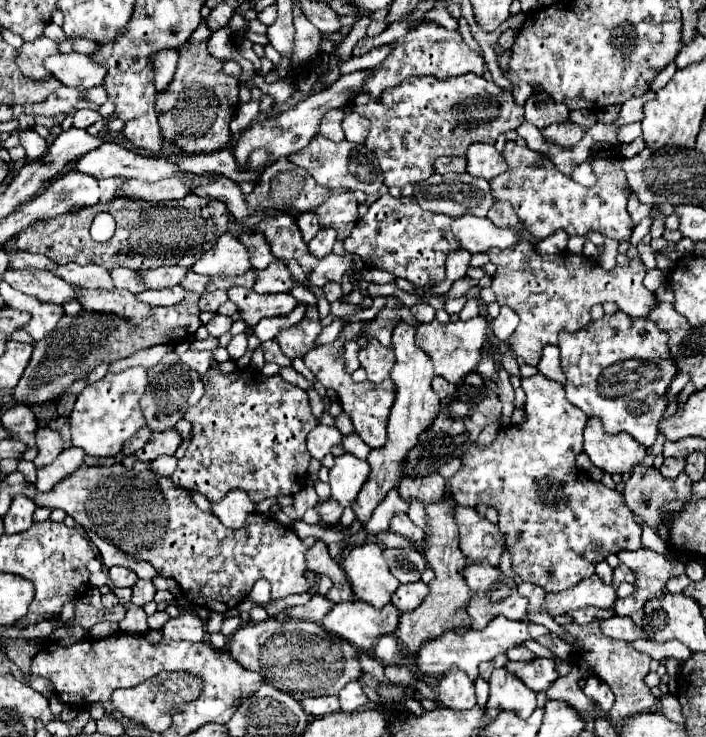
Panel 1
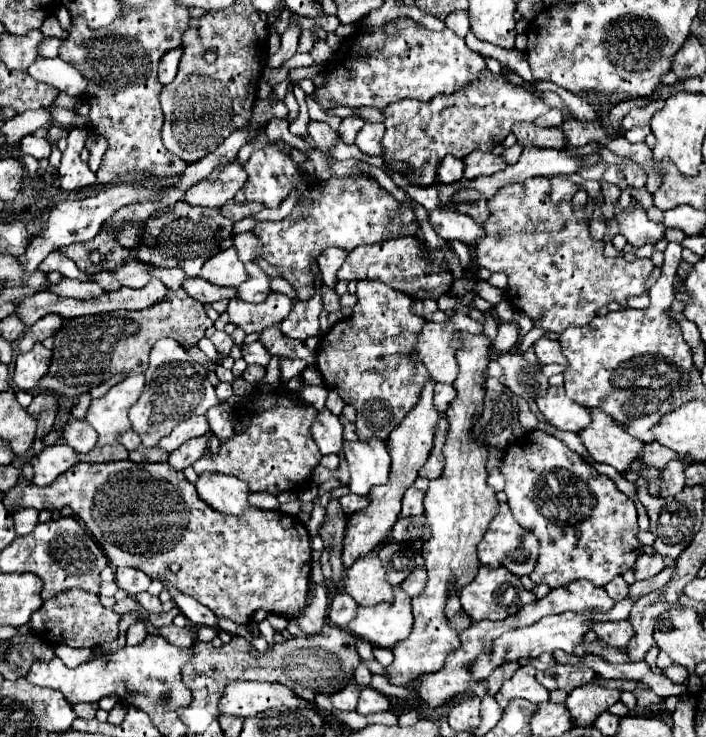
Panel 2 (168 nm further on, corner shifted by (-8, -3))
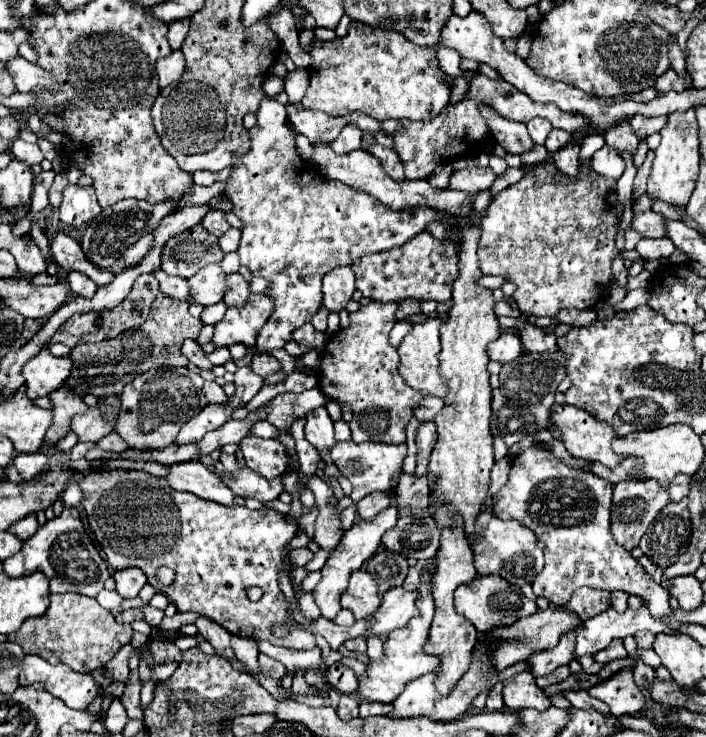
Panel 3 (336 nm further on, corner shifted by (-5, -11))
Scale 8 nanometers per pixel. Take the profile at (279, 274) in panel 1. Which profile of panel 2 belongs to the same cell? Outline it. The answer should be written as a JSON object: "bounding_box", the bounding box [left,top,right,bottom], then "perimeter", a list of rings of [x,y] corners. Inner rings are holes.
{"bounding_box":[238,263,270,303],"perimeter":[[[246,263],[248,281],[238,287],[238,297],[248,303],[262,303],[270,295],[270,275],[266,275],[256,263]]]}

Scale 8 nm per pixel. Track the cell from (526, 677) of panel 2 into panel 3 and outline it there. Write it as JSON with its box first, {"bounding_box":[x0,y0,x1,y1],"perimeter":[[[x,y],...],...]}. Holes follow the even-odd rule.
{"bounding_box":[503,673,551,711],"perimeter":[[[531,673],[515,675],[515,679],[503,687],[503,699],[505,699],[505,707],[511,711],[527,709],[527,707],[545,711],[551,706],[550,698],[545,695],[543,689],[537,687],[535,677]],[[513,703],[525,703],[525,705],[513,705]]]}

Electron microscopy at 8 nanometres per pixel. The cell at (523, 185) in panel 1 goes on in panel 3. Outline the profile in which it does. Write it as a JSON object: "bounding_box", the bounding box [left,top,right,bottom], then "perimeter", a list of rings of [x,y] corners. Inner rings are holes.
{"bounding_box":[635,237,675,261],"perimeter":[[[661,237],[661,239],[641,239],[635,249],[647,261],[647,259],[661,259],[661,257],[667,259],[675,251],[675,245],[667,237]]]}

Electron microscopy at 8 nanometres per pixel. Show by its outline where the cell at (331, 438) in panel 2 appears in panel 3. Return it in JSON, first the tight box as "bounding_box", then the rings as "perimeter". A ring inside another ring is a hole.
{"bounding_box":[305,407,335,451],"perimeter":[[[317,407],[311,413],[307,413],[307,417],[305,417],[305,439],[319,451],[323,447],[335,445],[333,421],[331,421],[325,407]]]}

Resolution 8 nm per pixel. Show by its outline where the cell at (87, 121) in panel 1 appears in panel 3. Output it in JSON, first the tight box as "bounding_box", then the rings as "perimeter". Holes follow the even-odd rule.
{"bounding_box":[59,185,101,227],"perimeter":[[[67,185],[63,193],[63,203],[59,209],[59,219],[63,225],[81,227],[87,221],[95,219],[101,211],[101,205],[97,203],[93,187],[77,187]]]}

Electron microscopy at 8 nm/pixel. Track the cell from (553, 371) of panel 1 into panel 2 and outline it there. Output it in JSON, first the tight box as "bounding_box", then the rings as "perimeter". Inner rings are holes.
{"bounding_box":[534,337,568,367],"perimeter":[[[540,337],[536,343],[534,343],[534,351],[538,355],[538,359],[548,365],[548,363],[556,363],[556,365],[562,365],[562,367],[568,367],[568,361],[560,349],[560,343],[558,341],[550,341],[546,337]]]}

